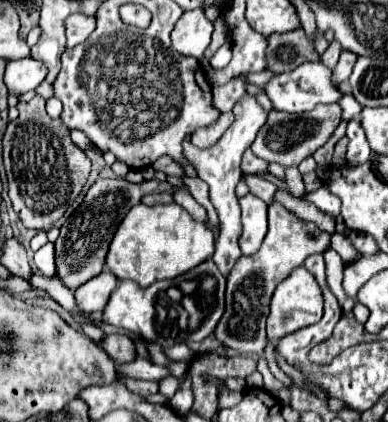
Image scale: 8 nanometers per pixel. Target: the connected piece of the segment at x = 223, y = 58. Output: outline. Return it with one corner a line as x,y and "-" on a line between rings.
225,43
214,56
210,59
210,65
213,68
223,68
227,66
232,58
232,46
228,43

